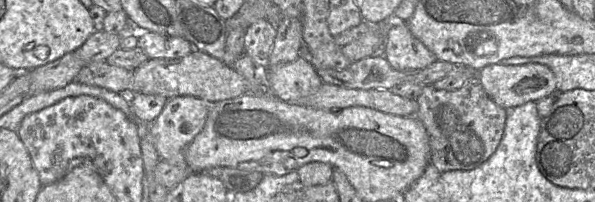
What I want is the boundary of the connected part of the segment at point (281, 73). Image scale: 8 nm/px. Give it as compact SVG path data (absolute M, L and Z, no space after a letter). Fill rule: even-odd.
M302 54L292 62L268 69L268 74L274 96L287 103L301 103L315 93L323 83L310 59Z

